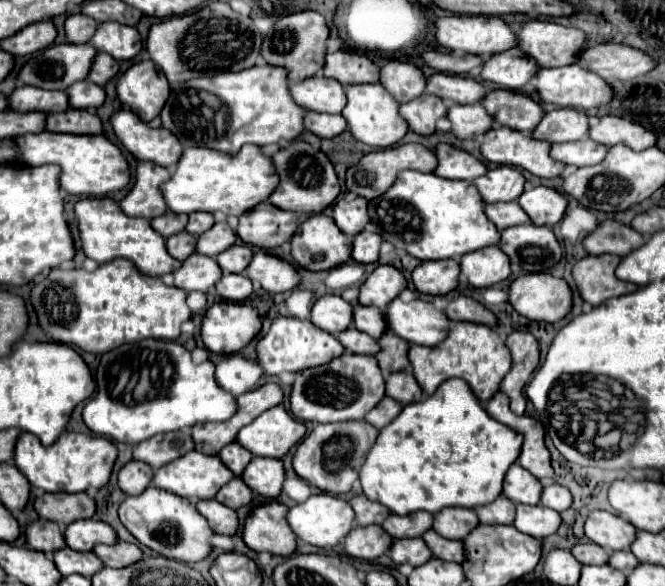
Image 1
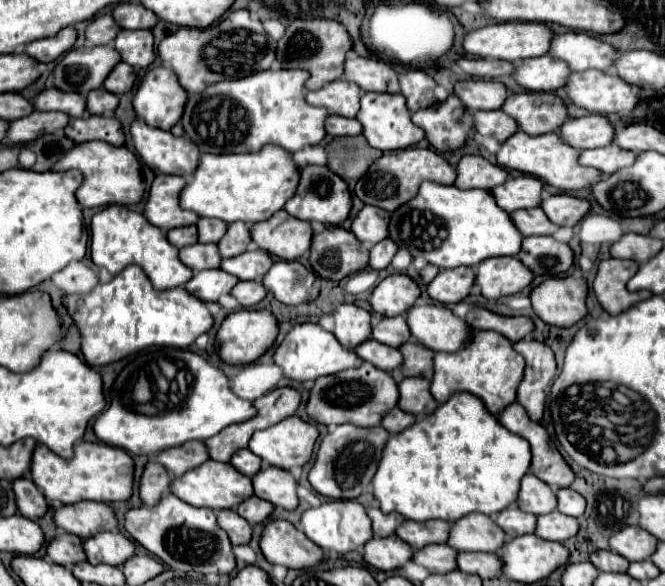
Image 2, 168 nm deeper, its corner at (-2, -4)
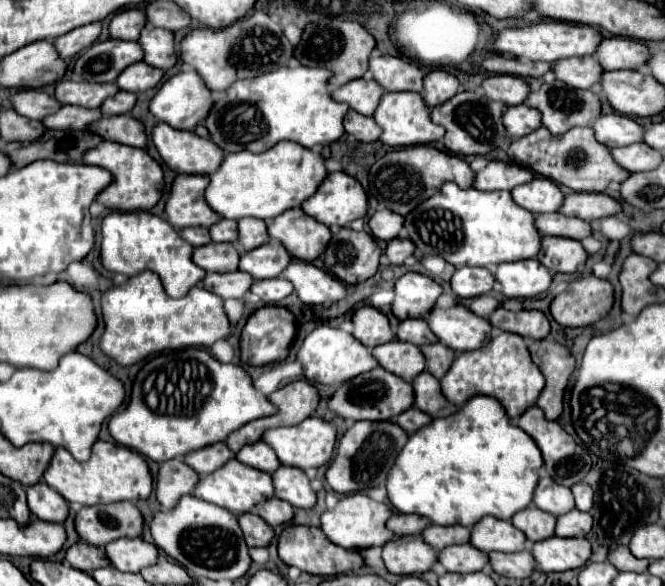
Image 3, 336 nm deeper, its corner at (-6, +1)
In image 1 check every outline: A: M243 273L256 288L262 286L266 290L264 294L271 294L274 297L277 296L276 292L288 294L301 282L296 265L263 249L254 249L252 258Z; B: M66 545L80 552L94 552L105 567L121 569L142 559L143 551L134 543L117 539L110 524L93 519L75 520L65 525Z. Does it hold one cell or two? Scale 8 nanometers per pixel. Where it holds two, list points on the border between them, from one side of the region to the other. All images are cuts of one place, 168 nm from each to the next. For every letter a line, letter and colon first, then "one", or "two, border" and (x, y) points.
A: one
B: two, border (117, 540), (109, 544), (97, 543), (91, 550)

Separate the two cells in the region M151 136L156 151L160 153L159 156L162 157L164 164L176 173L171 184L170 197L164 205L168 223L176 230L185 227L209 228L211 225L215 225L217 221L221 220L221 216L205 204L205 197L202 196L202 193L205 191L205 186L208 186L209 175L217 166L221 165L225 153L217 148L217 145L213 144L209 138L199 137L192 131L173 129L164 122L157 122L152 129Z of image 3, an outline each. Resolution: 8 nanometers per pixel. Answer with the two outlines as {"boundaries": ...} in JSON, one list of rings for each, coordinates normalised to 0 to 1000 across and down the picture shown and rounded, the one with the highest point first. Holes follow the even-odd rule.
{"boundaries":[[[[236,208],[227,237],[247,280],[266,297],[317,299],[332,282],[335,261],[314,235],[289,224],[260,220]]],[[[265,299],[257,314],[256,336],[247,350],[253,381],[265,392],[278,387],[314,389],[332,375],[332,369],[308,348],[308,336],[304,334],[313,312],[311,299]]]]}

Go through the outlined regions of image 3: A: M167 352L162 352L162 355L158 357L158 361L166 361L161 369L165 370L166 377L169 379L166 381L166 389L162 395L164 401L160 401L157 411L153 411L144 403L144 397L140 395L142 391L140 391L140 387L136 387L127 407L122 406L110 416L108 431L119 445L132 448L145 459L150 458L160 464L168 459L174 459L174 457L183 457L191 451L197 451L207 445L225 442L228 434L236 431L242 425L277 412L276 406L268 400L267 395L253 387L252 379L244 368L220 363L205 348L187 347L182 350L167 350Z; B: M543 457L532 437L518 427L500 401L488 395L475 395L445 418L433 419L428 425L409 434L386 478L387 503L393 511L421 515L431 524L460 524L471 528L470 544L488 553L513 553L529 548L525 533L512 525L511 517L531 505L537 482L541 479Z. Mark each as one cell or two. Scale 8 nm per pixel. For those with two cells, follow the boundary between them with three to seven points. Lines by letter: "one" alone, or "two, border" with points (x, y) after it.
A: one
B: two, border (510, 520), (483, 515), (471, 528)

